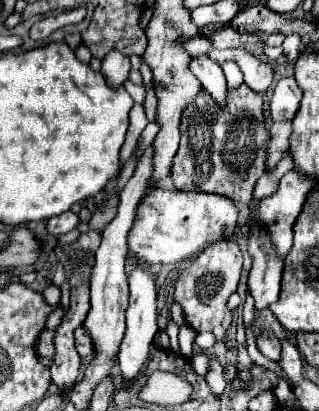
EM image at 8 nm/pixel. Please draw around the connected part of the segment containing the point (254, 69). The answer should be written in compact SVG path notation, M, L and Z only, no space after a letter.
M213 49L209 57L219 65L225 61L235 61L243 73L245 83L259 95L265 95L273 85L273 71L265 63L259 63L255 57L251 57L245 49Z

